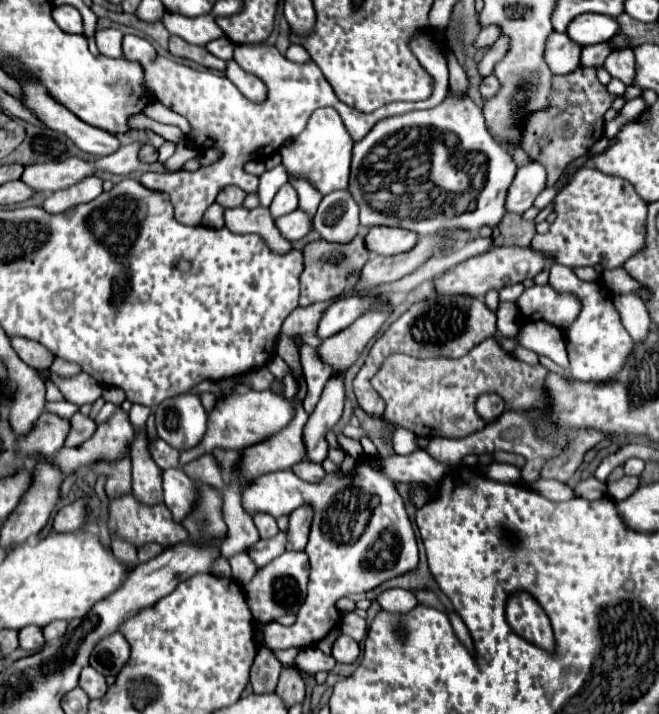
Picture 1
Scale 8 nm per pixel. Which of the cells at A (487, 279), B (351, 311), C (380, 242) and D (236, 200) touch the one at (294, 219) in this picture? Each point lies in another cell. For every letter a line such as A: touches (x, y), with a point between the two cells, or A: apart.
A: apart
B: apart
C: apart
D: apart

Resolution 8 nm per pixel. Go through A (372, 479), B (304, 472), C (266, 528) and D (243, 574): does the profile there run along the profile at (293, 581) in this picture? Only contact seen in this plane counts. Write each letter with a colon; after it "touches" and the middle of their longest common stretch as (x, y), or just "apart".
A: touches (307, 581)
B: apart
C: apart
D: touches (250, 578)

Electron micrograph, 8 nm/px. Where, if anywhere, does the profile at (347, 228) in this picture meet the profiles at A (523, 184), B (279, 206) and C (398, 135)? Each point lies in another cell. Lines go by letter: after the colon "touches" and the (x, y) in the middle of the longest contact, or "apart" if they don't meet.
A: apart
B: apart
C: touches (358, 207)

